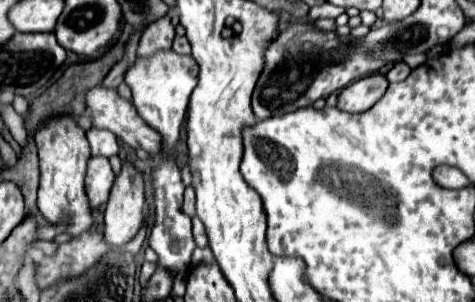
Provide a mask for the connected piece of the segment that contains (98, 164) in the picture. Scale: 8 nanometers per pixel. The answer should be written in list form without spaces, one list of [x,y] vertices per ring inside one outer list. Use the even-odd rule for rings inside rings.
[[[93,156],[89,160],[87,176],[85,176],[85,190],[87,190],[91,210],[95,210],[107,202],[113,180],[115,180],[115,174],[111,170],[109,160],[103,156]]]

